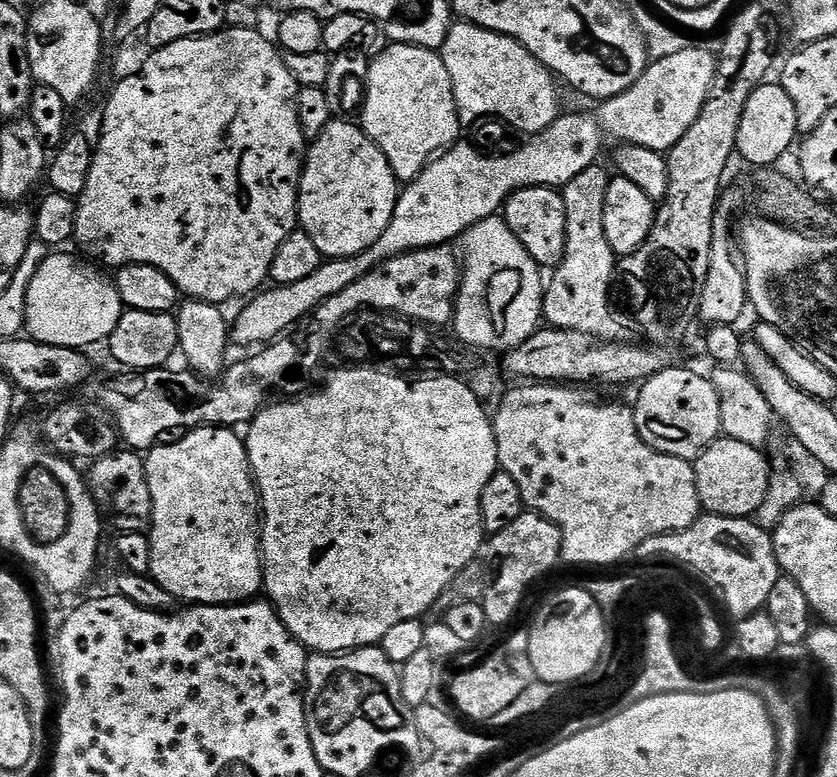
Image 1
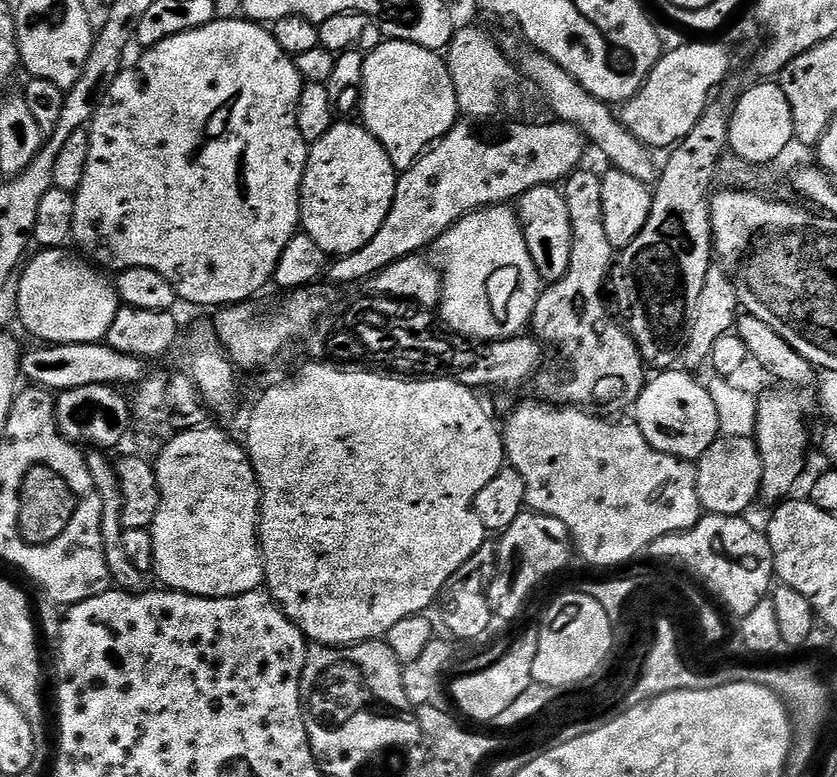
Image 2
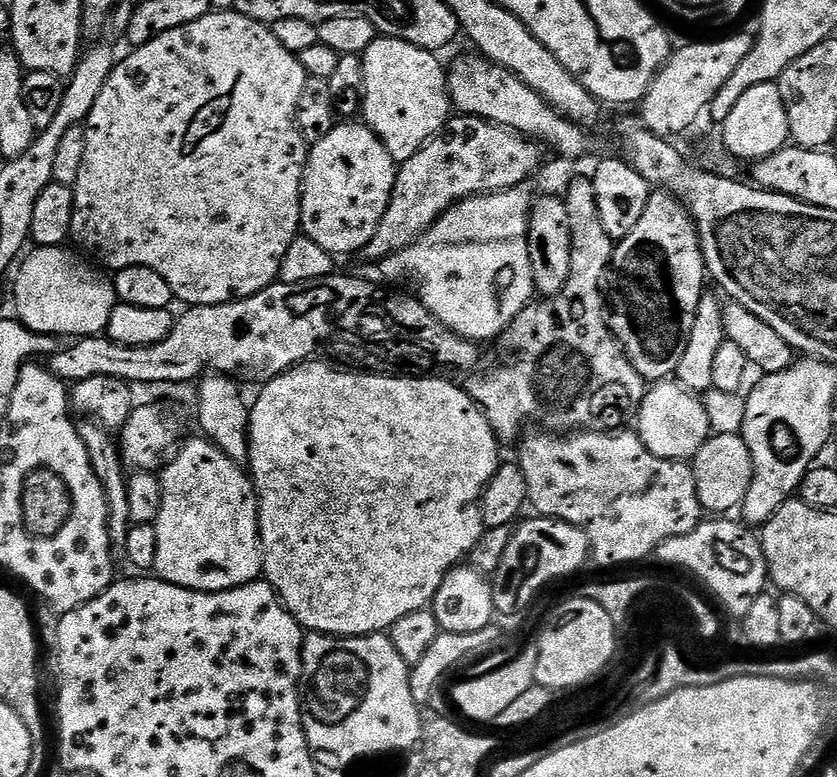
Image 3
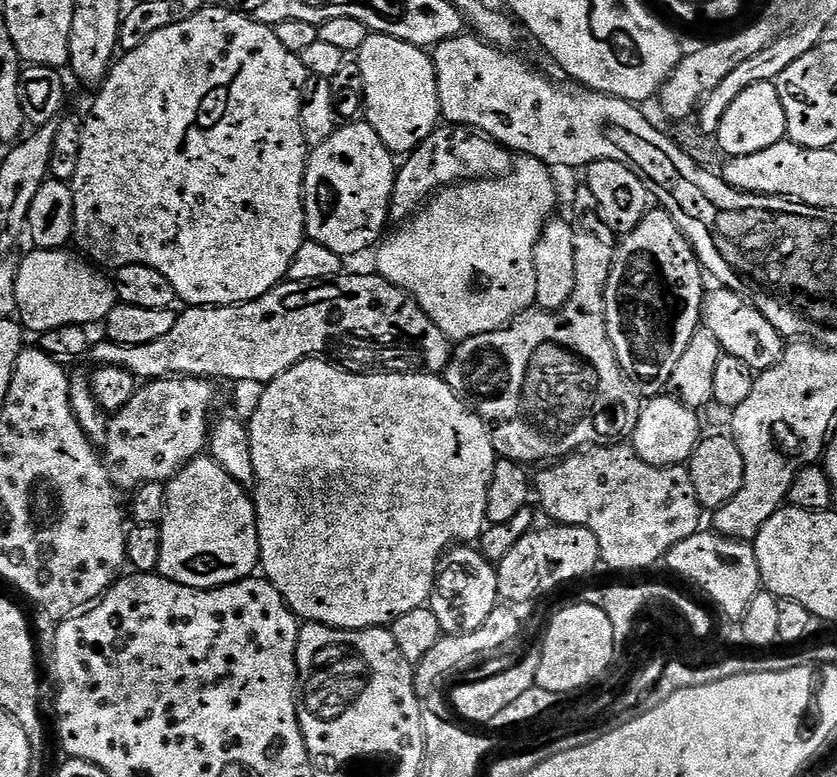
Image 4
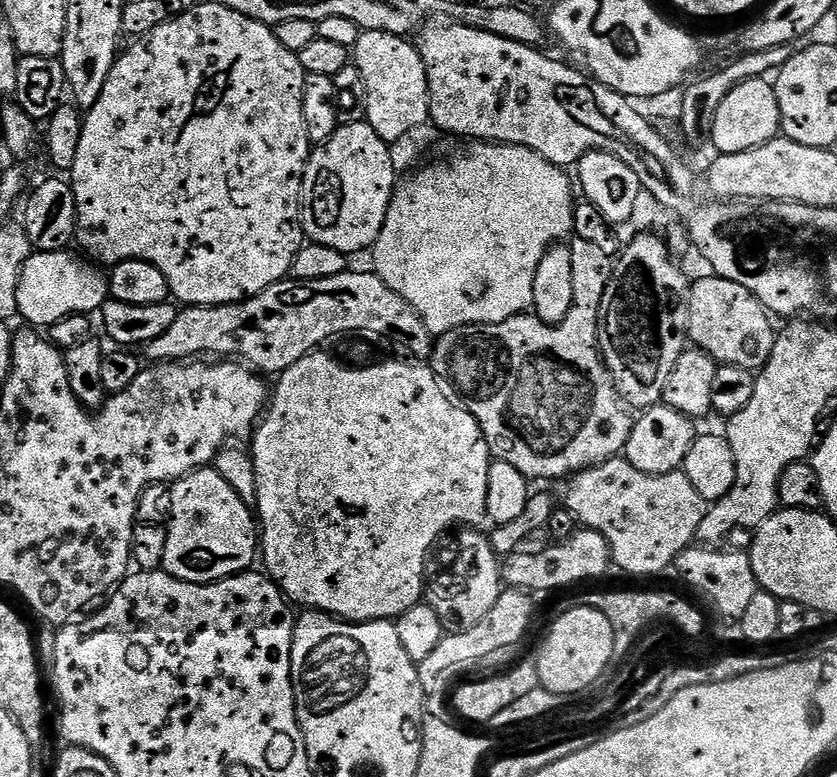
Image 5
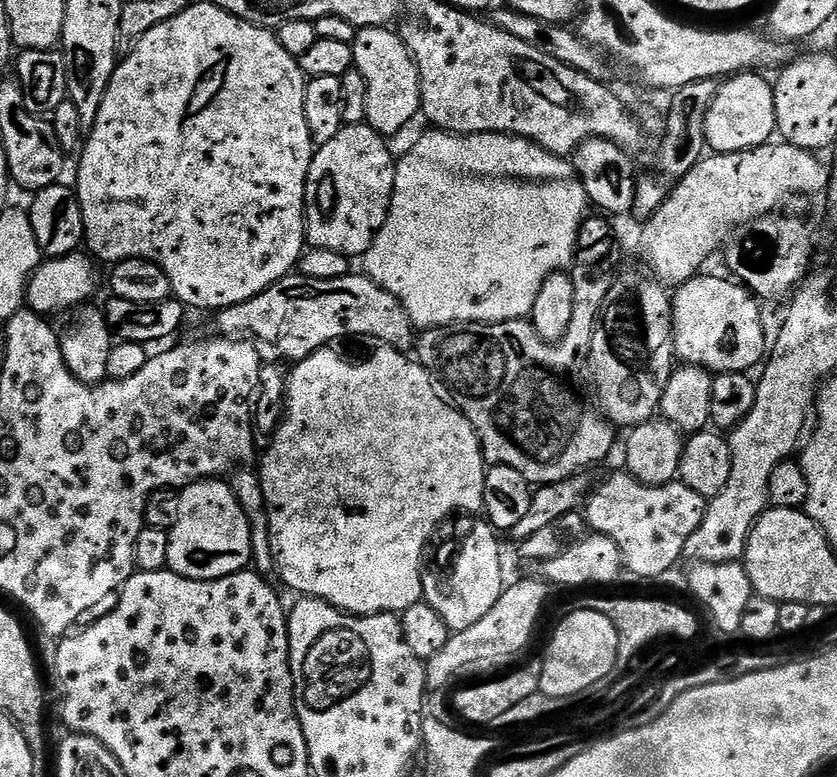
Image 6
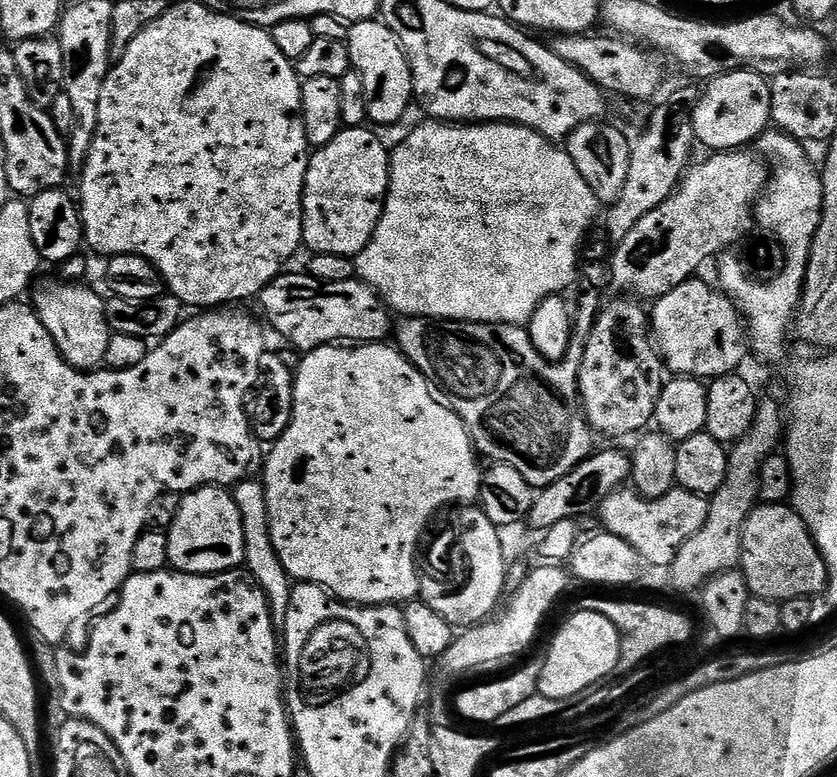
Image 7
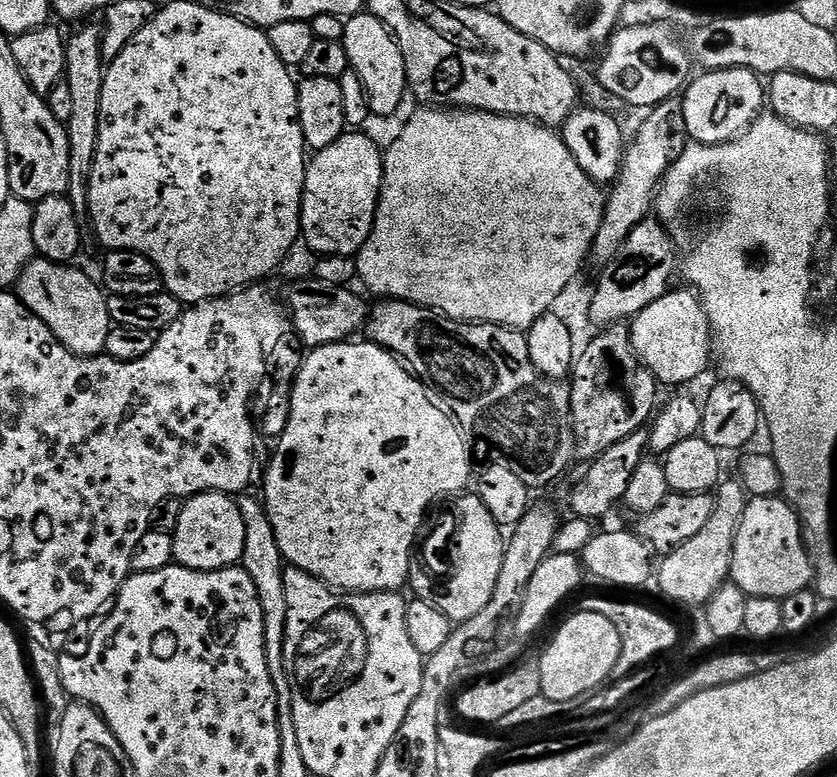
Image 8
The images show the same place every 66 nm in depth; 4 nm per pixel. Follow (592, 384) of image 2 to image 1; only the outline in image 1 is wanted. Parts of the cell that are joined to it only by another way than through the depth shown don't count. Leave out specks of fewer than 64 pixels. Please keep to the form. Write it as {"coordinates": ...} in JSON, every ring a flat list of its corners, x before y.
{"coordinates":[[599,163,590,165,574,182,562,189,564,205,566,206,566,250,564,261,551,273,544,289,543,319,553,328,581,332,594,336,601,342,624,342,629,339,628,328,622,321,616,320,612,313,612,304,608,301,608,291,612,288,612,275,618,272,618,257,612,251,610,242,606,242,606,190,610,173,600,168]]}

